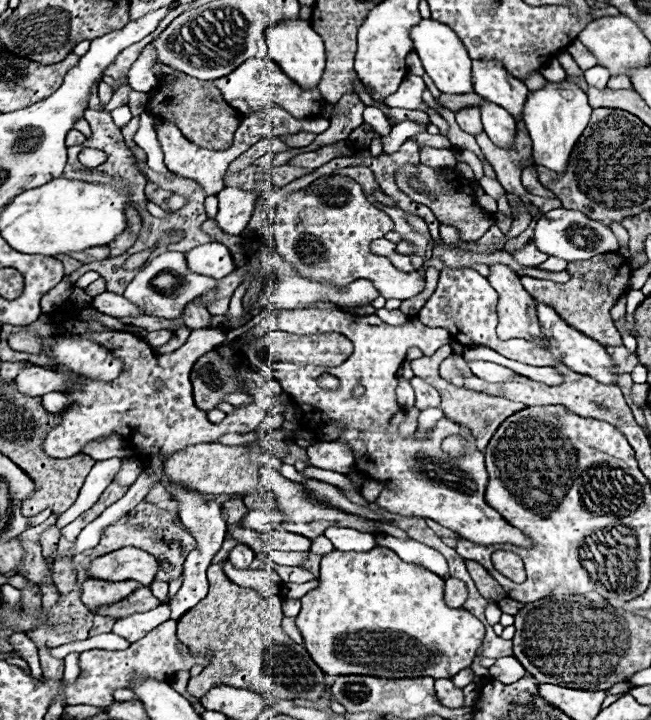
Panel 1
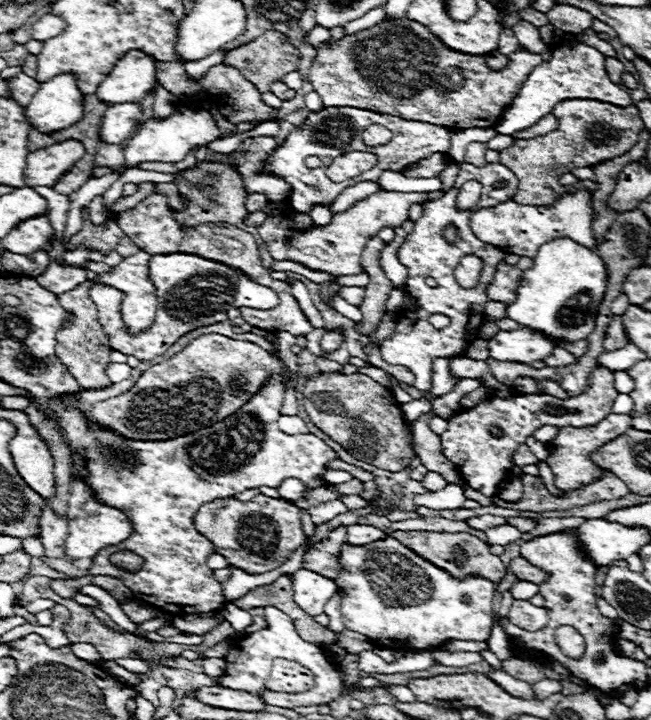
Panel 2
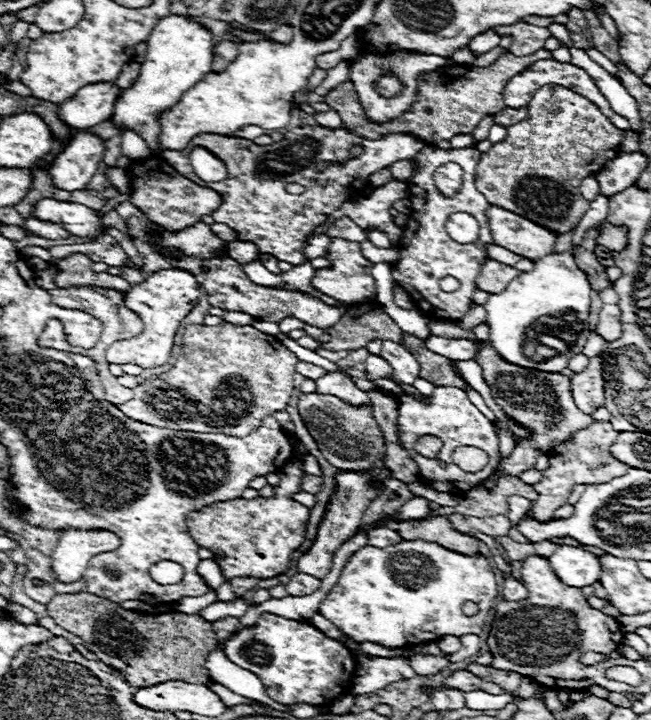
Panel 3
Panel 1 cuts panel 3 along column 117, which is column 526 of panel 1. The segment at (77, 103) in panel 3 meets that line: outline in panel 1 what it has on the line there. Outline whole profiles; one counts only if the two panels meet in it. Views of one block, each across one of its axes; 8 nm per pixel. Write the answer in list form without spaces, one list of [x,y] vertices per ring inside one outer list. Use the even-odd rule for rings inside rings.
[[[474,60],[474,92],[508,110],[514,118],[522,118],[528,88],[522,80],[510,76],[502,64]]]

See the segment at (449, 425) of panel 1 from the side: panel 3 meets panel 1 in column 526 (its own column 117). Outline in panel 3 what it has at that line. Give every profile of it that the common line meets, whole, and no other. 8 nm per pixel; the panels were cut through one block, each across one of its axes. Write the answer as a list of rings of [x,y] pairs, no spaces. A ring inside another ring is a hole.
[[[62,530],[60,544],[52,556],[52,572],[58,582],[70,584],[82,578],[82,570],[90,558],[102,552],[116,550],[120,538],[108,530]]]

